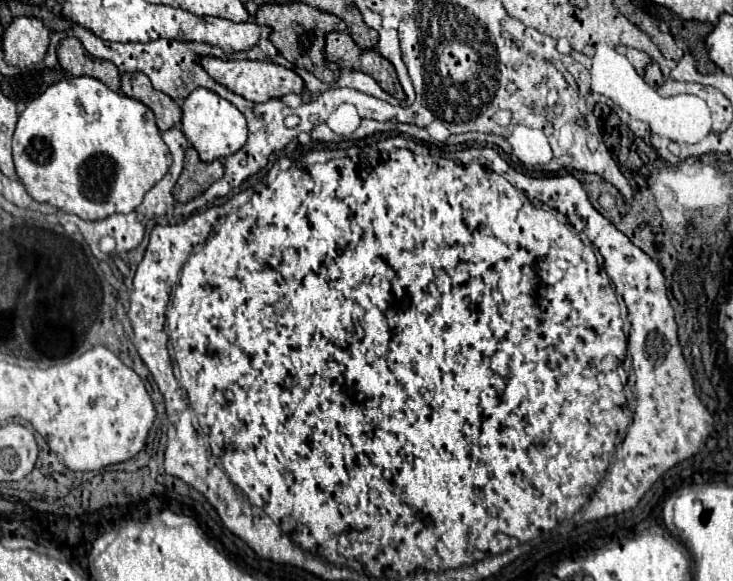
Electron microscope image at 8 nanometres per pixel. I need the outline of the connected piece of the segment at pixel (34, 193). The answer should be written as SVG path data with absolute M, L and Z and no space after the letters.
M66 77L66 79L50 85L40 97L30 101L30 105L22 111L22 115L20 115L18 123L16 123L16 131L14 131L14 139L12 139L12 157L14 157L16 175L18 175L18 179L22 181L22 185L26 187L28 195L34 201L48 203L48 205L52 205L56 209L62 209L66 213L74 213L84 221L100 221L100 219L110 217L114 213L130 213L132 209L136 209L142 203L146 191L150 191L166 175L166 171L172 165L172 155L170 155L166 143L162 141L162 135L160 135L160 131L156 127L154 113L142 101L136 101L136 99L130 99L130 97L126 97L122 93L116 93L116 91L112 91L110 87L106 87L102 81L98 81L94 77Z

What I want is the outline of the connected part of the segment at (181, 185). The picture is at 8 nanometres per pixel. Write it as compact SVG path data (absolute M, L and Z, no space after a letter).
M194 147L186 149L186 157L184 157L184 169L180 179L174 185L174 197L182 203L202 195L214 181L218 181L224 175L224 167L220 161L212 161L212 163L204 163L200 161L198 153Z

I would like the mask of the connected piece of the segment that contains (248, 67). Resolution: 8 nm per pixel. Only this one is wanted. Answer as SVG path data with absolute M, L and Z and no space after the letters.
M200 57L200 63L214 81L226 85L236 95L242 95L244 99L254 101L254 103L268 101L268 99L280 99L288 93L296 93L296 95L304 93L302 77L296 71L286 69L282 65L276 65L272 61L228 61L228 59Z

